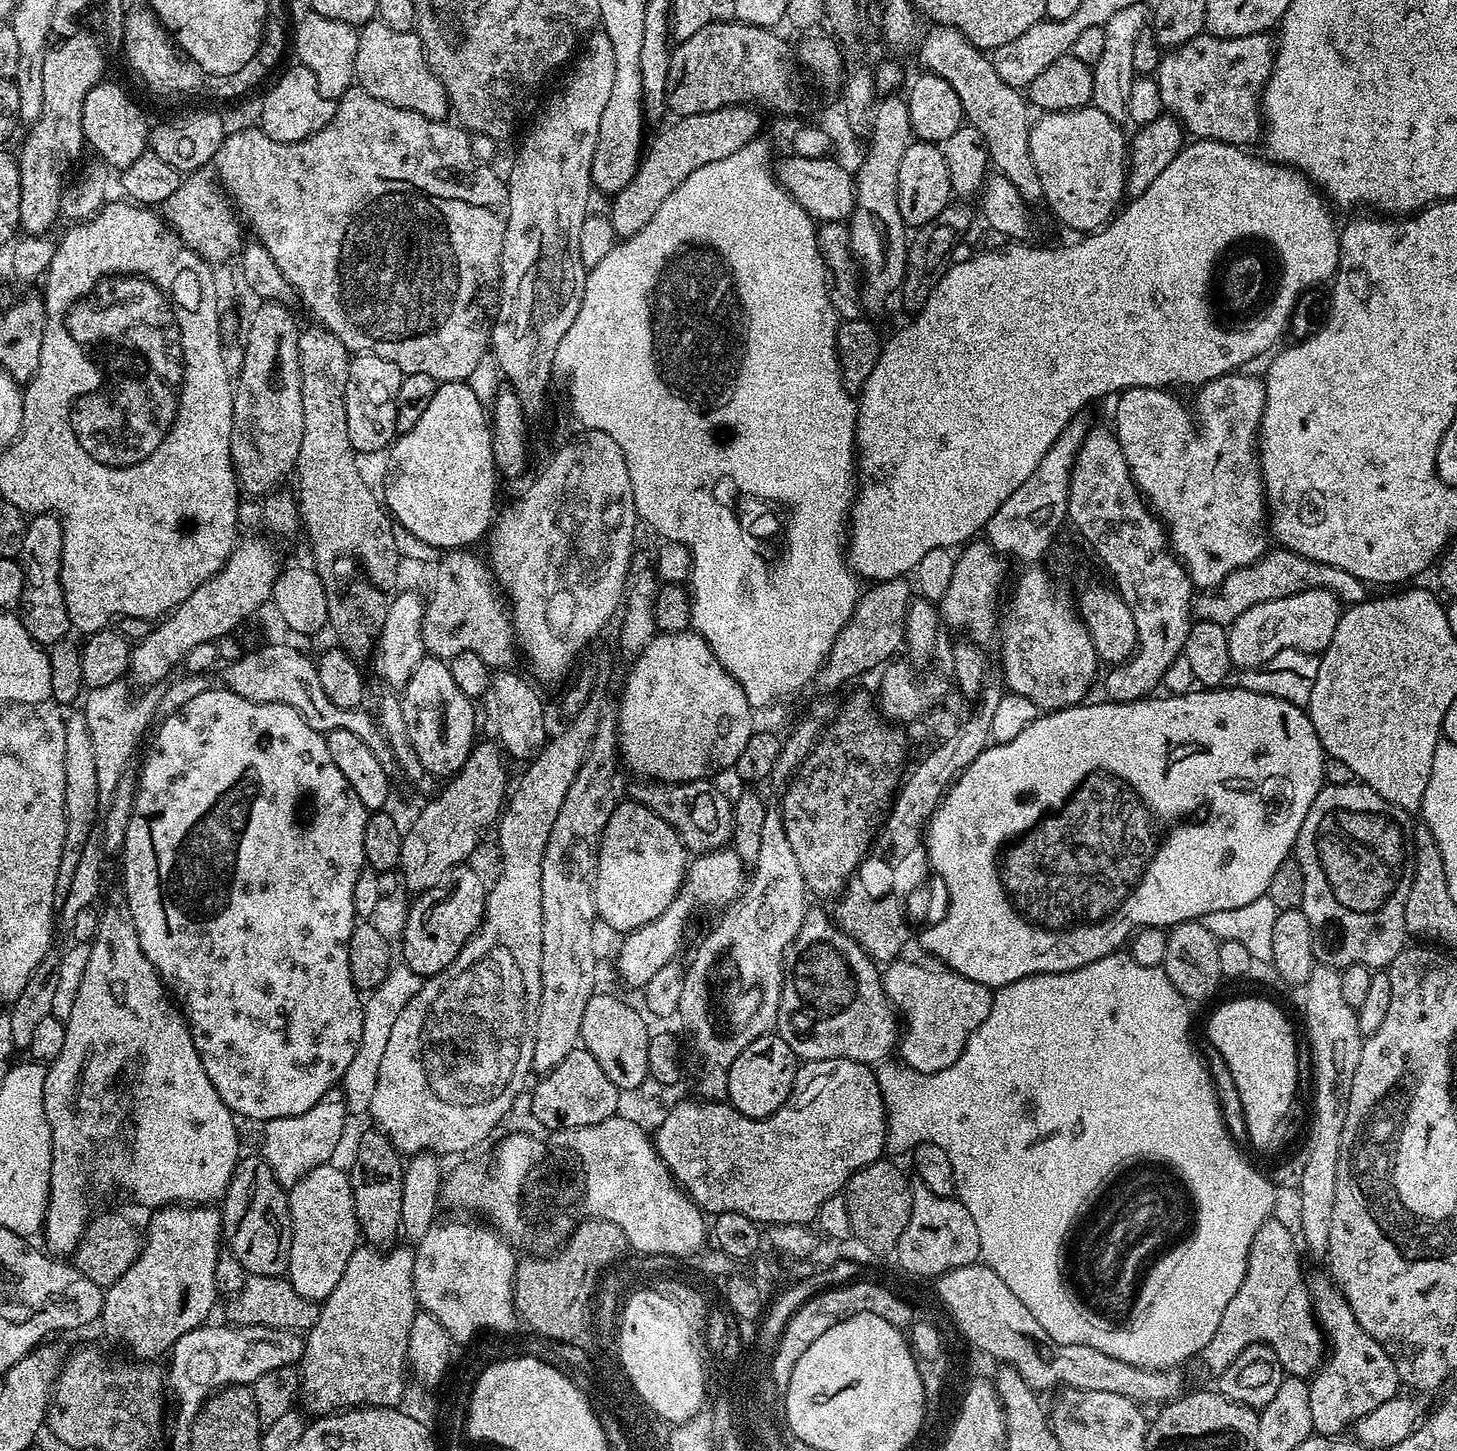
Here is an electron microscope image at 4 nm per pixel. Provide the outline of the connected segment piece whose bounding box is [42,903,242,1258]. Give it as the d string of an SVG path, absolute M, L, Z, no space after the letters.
M123 903L112 904L108 909L100 912L96 937L90 941L90 945L90 958L78 985L74 1006L71 1007L70 1016L64 1021L66 1042L62 1046L62 1054L58 1054L58 1058L47 1065L48 1073L44 1083L44 1109L46 1122L50 1126L52 1157L50 1158L48 1212L44 1215L42 1237L44 1236L45 1242L48 1243L47 1251L57 1258L71 1257L76 1251L82 1234L88 1229L89 1220L101 1207L99 1204L115 1188L125 1188L132 1195L133 1202L141 1204L142 1207L148 1208L147 1210L166 1208L169 1204L212 1206L223 1201L236 1166L242 1159L240 1132L236 1129L237 1117L228 1109L226 1102L218 1098L218 1090L214 1090L214 1082L206 1078L206 1070L202 1066L200 1052L194 1046L194 1038L192 1031L188 1028L188 1021L185 1020L183 1011L174 1003L173 997L164 986L164 981L154 970L150 958L146 958L140 945L138 930Z

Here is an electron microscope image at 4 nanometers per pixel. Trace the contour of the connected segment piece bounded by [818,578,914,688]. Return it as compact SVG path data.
M907 579L885 580L865 587L856 602L856 609L848 624L834 638L834 646L818 675L818 684L824 688L836 688L871 668L879 669L889 663L901 651L904 643L904 623L908 604L914 599L914 588Z

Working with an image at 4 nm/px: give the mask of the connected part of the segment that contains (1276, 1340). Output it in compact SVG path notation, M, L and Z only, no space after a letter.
M1276 1219L1265 1220L1258 1234L1254 1234L1242 1286L1238 1286L1238 1294L1230 1298L1222 1322L1218 1322L1218 1330L1214 1330L1214 1338L1200 1351L1199 1363L1204 1363L1213 1377L1219 1378L1230 1362L1251 1344L1270 1346L1289 1377L1311 1378L1326 1359L1326 1336L1316 1319L1312 1290L1306 1276L1304 1280L1304 1268L1300 1265L1301 1245L1293 1229L1291 1232Z

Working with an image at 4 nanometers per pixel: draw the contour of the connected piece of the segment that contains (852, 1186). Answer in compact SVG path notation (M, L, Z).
M881 1158L859 1168L842 1189L846 1210L850 1210L852 1236L864 1242L873 1254L891 1253L895 1249L902 1230L906 1230L906 1222L910 1222L912 1209L910 1180L904 1177L898 1165L887 1164L886 1161Z

